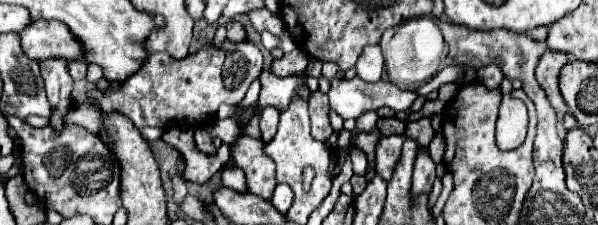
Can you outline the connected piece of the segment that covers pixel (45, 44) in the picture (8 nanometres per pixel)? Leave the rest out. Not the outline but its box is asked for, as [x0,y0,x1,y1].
[19,20,83,62]

